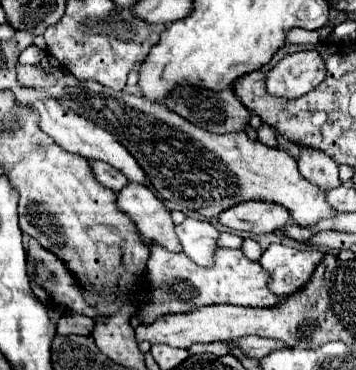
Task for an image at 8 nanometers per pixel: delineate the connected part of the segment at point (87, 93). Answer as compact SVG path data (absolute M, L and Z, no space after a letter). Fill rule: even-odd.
M16 61L16 75L22 87L42 91L70 107L70 111L110 131L146 171L152 187L166 201L168 209L196 211L210 219L232 205L258 199L282 203L298 225L312 225L334 213L326 203L326 191L306 181L288 153L254 141L244 131L226 135L210 133L182 119L162 103L102 87L102 83L94 83L94 79L74 79L74 75L62 69L46 75L38 65L22 65Z

